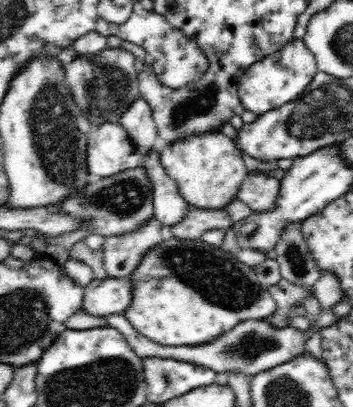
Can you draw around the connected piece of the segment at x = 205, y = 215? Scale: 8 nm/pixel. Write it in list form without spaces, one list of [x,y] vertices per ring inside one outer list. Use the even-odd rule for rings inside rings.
[[[193,207],[187,209],[183,219],[171,225],[171,235],[179,240],[199,240],[209,229],[228,230],[233,225],[228,211],[203,210]]]

